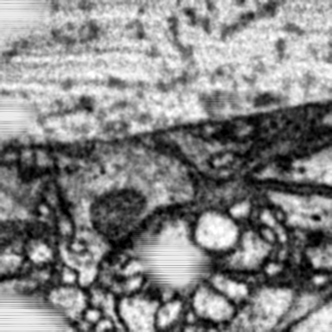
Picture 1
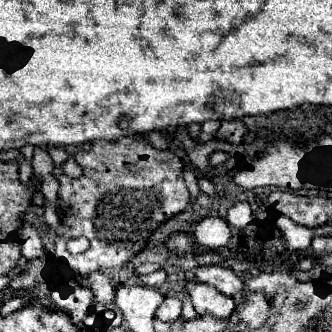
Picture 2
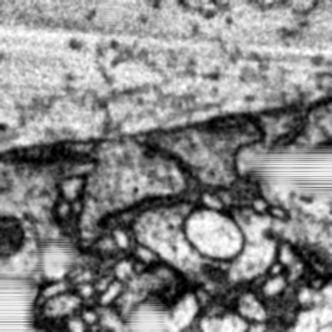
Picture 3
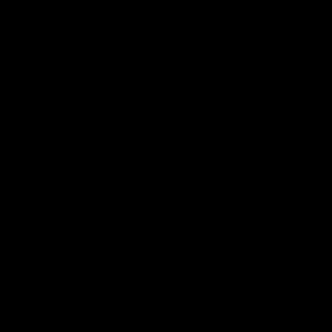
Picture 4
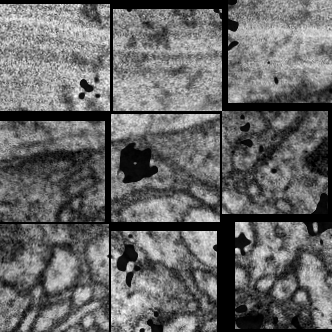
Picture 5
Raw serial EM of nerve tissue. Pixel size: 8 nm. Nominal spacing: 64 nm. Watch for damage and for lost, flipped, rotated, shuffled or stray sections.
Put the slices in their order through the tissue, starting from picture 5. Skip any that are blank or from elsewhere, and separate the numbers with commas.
5, 3, 1, 2

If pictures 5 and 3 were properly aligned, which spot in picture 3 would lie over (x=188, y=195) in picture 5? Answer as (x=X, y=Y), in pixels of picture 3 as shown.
(x=191, y=197)

